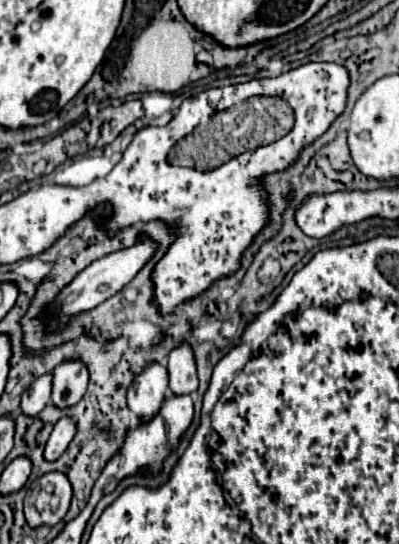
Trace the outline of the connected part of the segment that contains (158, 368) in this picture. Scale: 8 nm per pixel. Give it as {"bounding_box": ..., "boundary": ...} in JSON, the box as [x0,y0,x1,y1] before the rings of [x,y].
{"bounding_box":[128,363,168,421],"boundary":[[[148,363],[128,387],[128,407],[142,421],[156,415],[166,397],[168,371],[162,363]]]}

